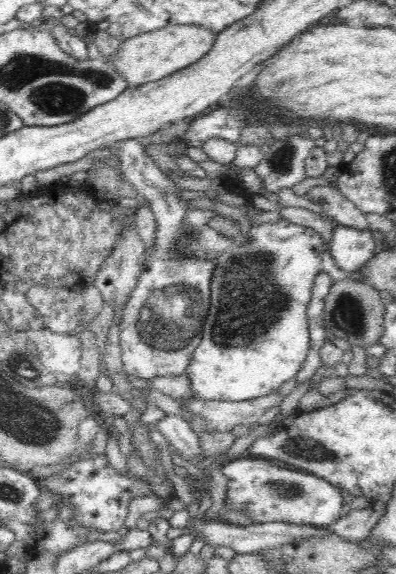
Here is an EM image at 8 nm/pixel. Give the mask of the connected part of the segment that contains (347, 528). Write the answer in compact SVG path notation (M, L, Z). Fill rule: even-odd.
M379 508L350 509L347 514L340 516L335 523L332 523L329 530L344 540L360 543L366 537L370 537L374 525L379 521L379 516Z

